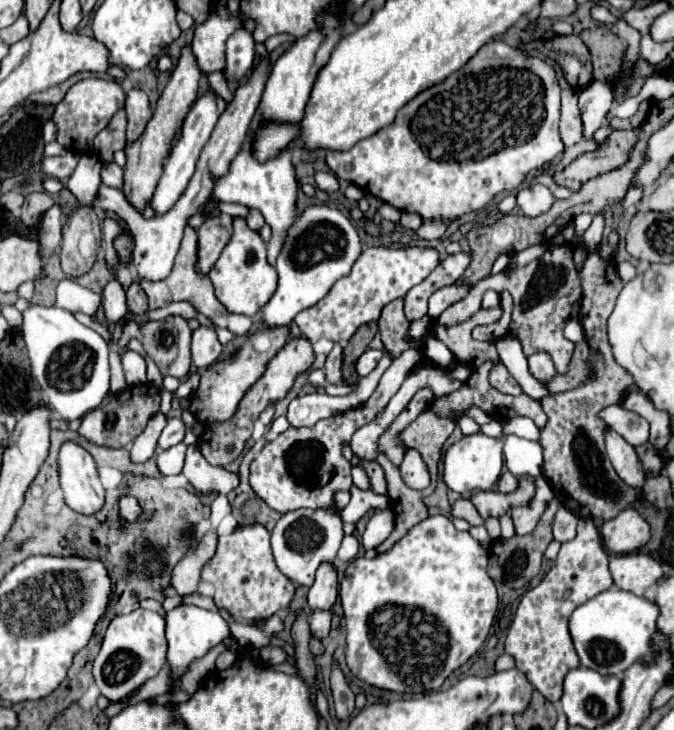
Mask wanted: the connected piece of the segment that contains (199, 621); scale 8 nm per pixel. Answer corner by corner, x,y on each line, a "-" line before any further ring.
180,605
166,613
166,639
168,639
168,665
170,665
170,693
174,693
180,685
180,679
190,669
192,661
202,659
212,647
230,637
228,623
220,617
218,611
206,611
194,605

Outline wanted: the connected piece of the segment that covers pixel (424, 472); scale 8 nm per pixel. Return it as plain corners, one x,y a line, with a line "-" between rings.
408,449
406,455
404,455
404,461
400,465
400,473
402,473
402,479
408,487
412,489
426,489
430,485
430,473
428,473
428,467
422,459
422,455
416,451
416,449

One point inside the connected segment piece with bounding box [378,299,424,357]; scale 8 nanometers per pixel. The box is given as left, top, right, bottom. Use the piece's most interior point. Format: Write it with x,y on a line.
392,324

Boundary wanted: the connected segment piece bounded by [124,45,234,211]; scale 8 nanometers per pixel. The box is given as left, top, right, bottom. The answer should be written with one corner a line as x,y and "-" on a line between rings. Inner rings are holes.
184,45
182,51
180,51
180,57
178,57
178,63
176,67
172,69
172,75
170,75
170,81
164,89
164,93
160,95
160,101
158,101
158,107
154,111
154,117
152,121
148,123
146,127
146,133
142,133
142,137
126,147
126,155
128,155
128,163
126,163
126,169
124,169
124,193
126,197
130,199
130,203
138,209
138,211
144,211
144,205
152,199
152,193
156,189
156,183
162,175
162,165
164,165
164,159
170,151
170,139
174,137
174,133
180,129
190,105
194,103
196,99
196,93
198,93
198,83
200,83
200,77
206,75
208,83
212,83
212,89
226,101
230,103
234,99
232,91
228,89
228,83
224,79
224,75
220,71
214,71
214,73
202,73
200,67
198,67
198,61
192,53
192,47
190,45

